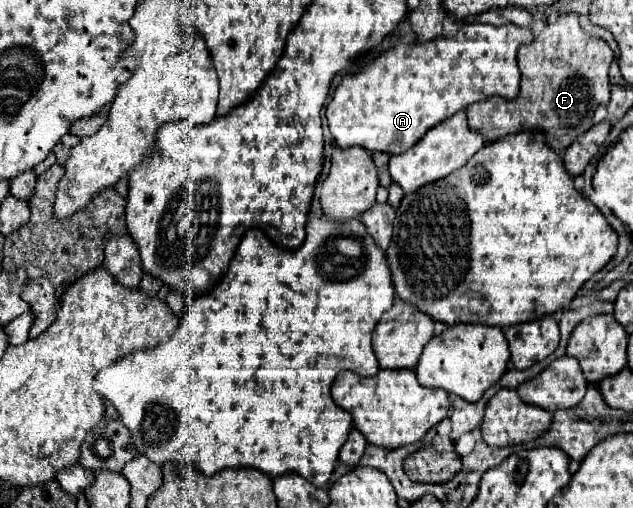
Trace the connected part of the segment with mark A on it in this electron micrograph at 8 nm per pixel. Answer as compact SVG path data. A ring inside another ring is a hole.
M466 22L460 26L456 36L440 36L438 40L428 40L422 44L398 44L378 54L362 70L346 74L342 78L332 102L326 108L328 126L336 144L340 148L362 146L366 150L380 150L388 154L406 152L426 134L428 128L440 124L468 104L474 104L494 94L514 98L520 90L520 68L516 52L520 44L530 42L532 38L532 30L516 24L490 26L480 22Z

